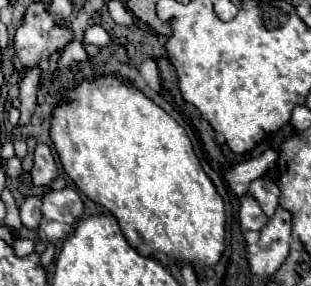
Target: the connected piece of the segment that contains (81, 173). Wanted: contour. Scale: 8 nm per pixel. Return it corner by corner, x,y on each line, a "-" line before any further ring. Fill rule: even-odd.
115,74
81,80
73,90
57,94
49,134
67,176
89,200
113,212
127,242
139,254
153,256
155,250
179,262
189,260
205,268
217,264
225,238
223,200
203,172
185,130
139,88

